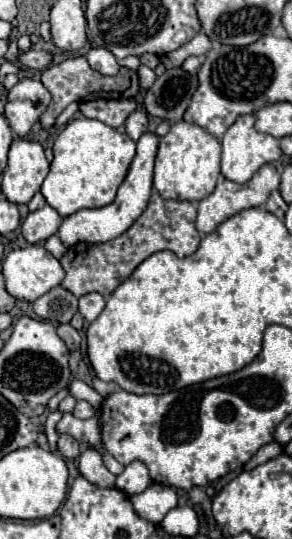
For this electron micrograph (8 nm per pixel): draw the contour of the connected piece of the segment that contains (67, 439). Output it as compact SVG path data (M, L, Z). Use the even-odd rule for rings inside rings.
M59 436L59 442L57 442L57 450L59 450L59 454L61 456L65 456L65 458L77 458L79 456L79 442L75 440L75 438L71 438L71 436Z

